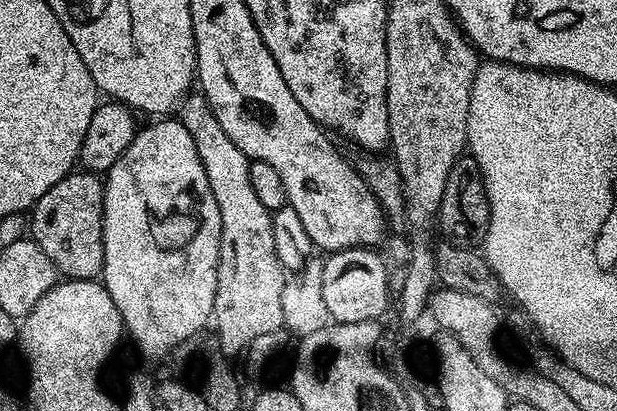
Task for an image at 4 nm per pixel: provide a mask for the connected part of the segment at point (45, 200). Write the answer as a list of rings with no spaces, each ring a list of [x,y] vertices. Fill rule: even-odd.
[[[76,169],[71,175],[64,175],[58,185],[42,193],[40,200],[30,208],[31,215],[30,238],[54,261],[57,272],[65,280],[99,280],[103,276],[104,180],[99,174]]]

